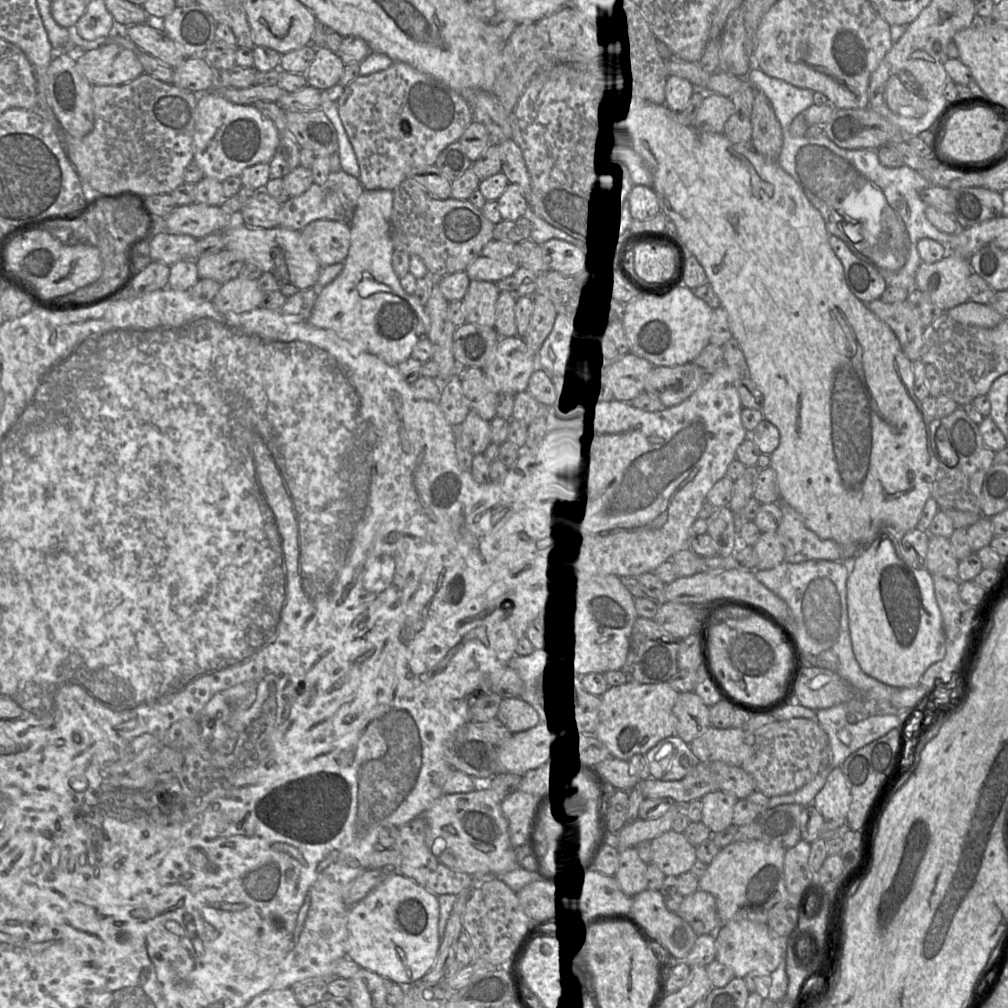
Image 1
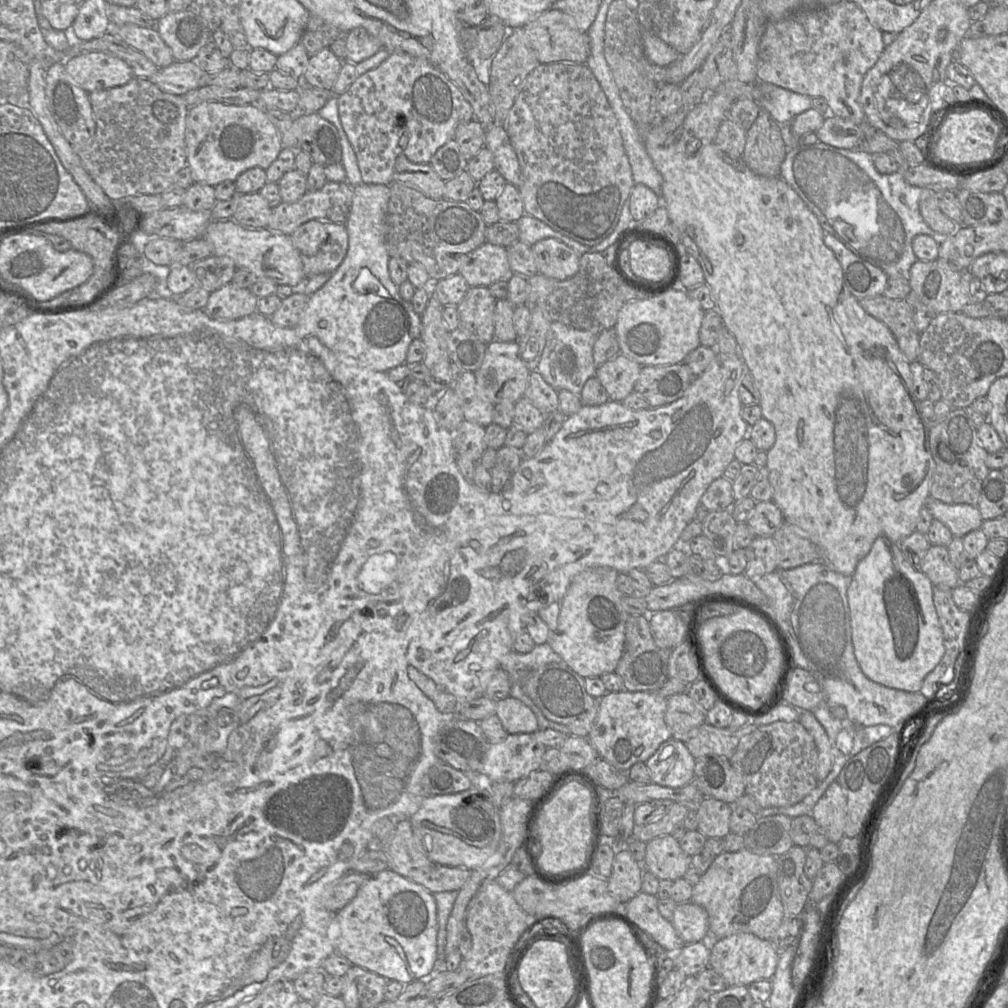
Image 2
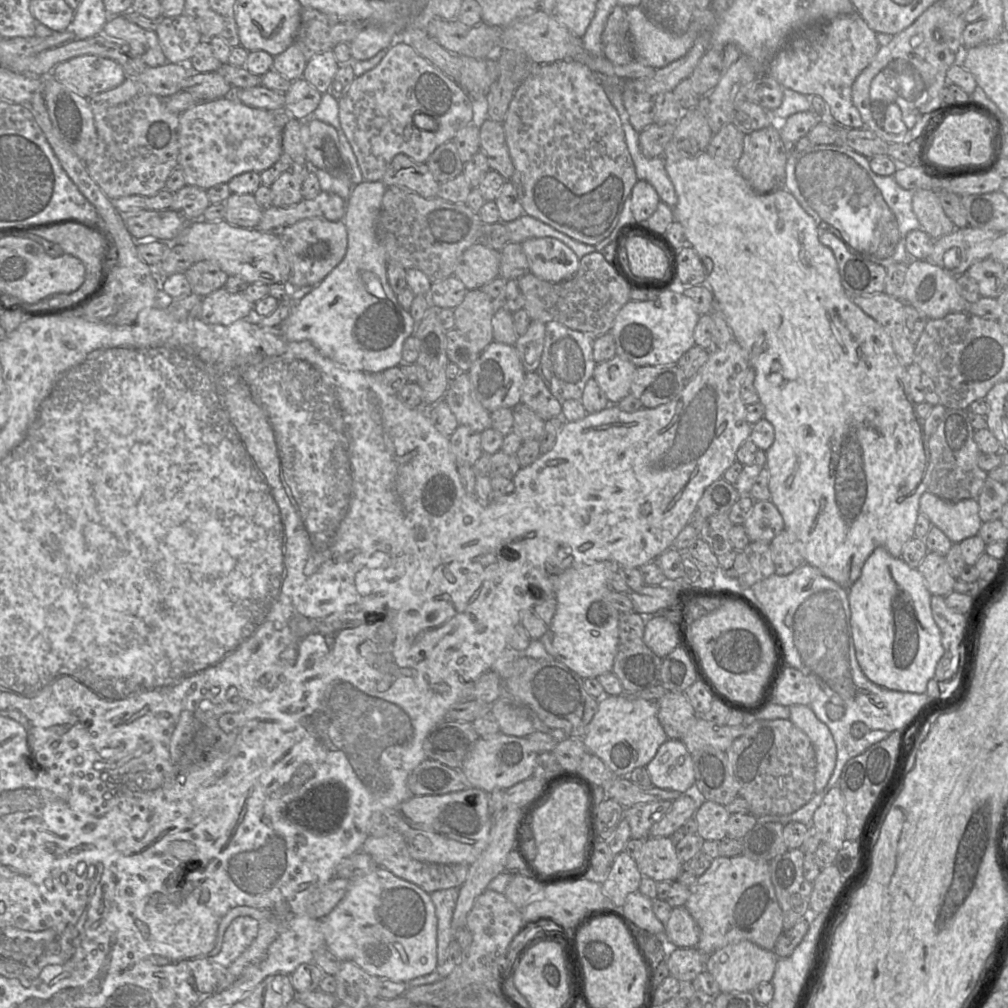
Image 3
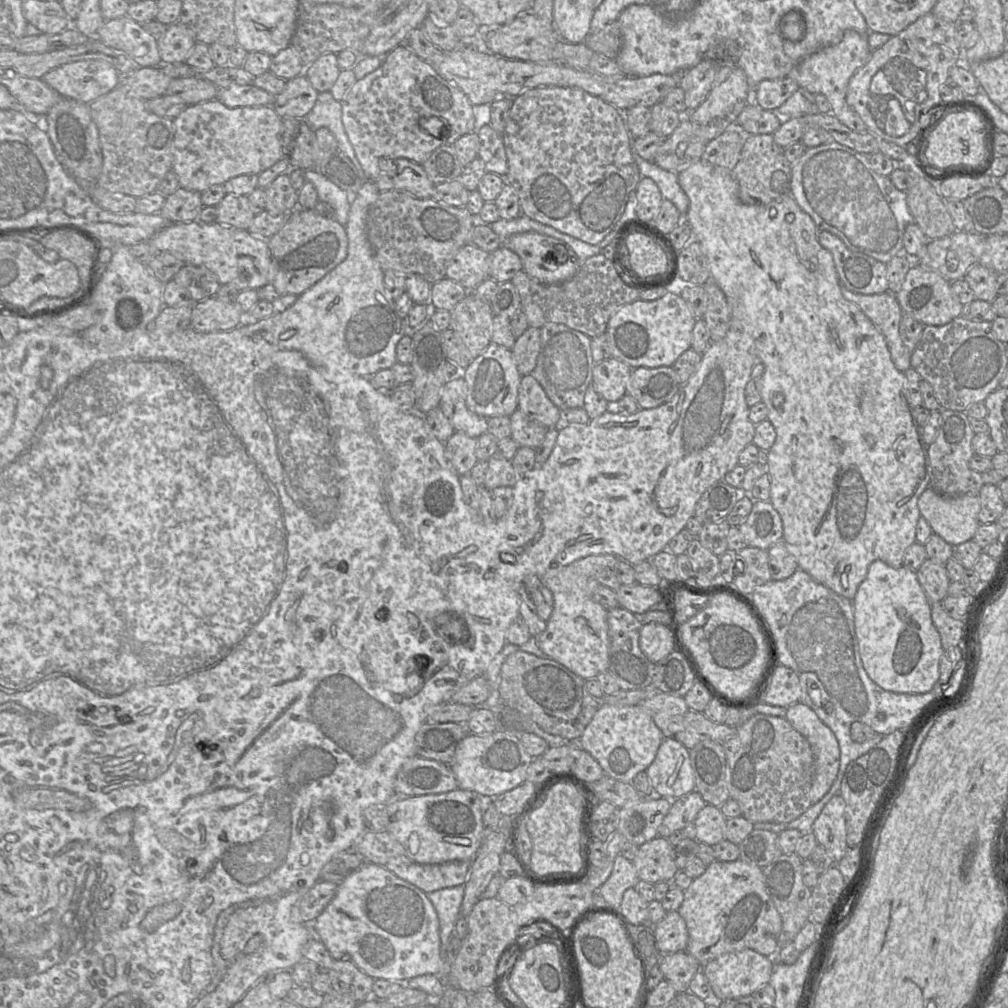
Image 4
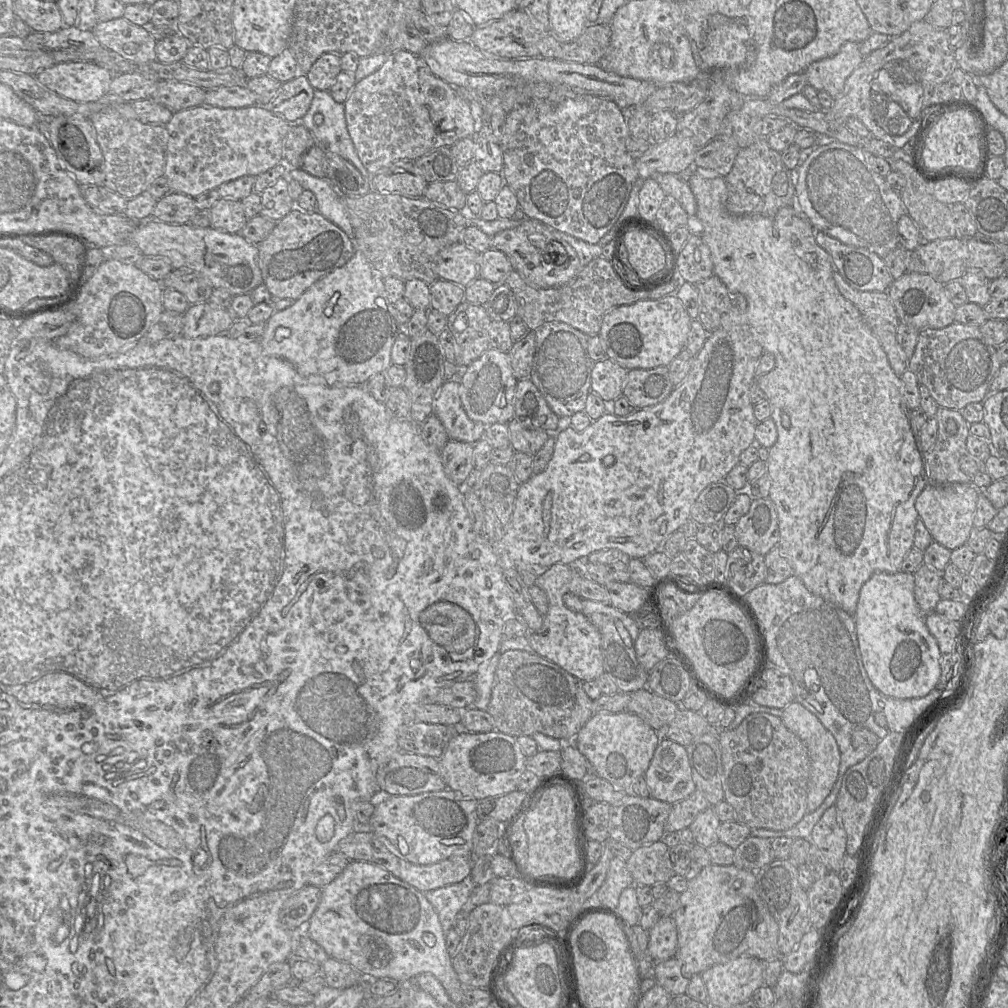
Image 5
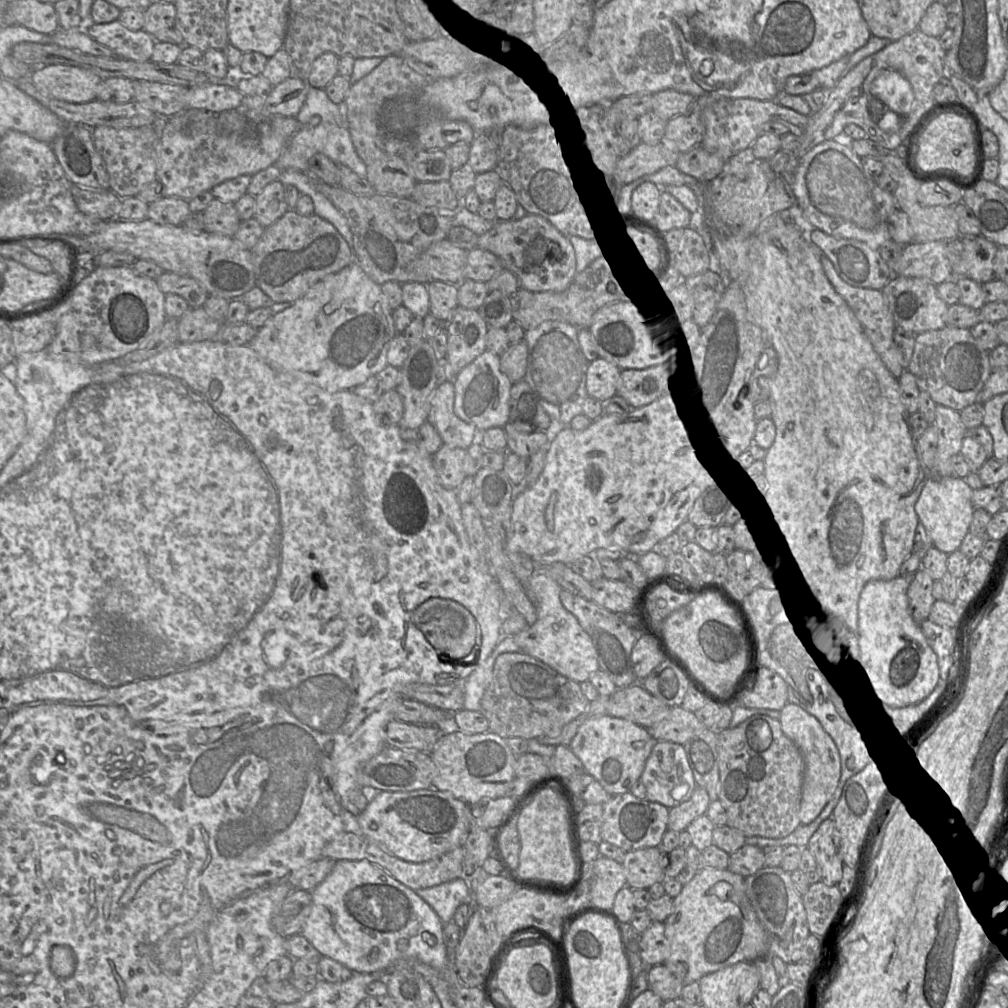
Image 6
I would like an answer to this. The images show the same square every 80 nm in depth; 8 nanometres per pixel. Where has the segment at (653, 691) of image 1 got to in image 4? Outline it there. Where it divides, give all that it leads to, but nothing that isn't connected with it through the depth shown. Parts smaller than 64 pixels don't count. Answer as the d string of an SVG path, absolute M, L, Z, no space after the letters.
M600 703L577 745L597 760L605 775L631 783L639 772L646 771L653 762L663 739L663 733L642 705L616 706Z

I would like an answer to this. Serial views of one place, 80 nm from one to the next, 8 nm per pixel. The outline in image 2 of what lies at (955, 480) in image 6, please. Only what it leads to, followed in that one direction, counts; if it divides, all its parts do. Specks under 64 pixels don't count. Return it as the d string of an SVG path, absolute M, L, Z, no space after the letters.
M929 496L926 507L933 518L946 525L956 537L980 528L984 521L977 506L969 504L945 504Z

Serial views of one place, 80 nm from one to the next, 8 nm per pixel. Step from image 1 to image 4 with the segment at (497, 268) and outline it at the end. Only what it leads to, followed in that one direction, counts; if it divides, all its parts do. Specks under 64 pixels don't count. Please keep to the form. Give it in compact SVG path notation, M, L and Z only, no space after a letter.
M467 243L449 261L446 277L469 291L489 277L489 268L490 253Z

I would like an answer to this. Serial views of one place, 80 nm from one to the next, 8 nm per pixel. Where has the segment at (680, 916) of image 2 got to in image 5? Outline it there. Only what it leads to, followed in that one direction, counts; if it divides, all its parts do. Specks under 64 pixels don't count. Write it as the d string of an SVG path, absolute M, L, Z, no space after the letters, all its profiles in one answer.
M671 916L661 917L649 930L648 950L656 962L675 956L678 946L677 928Z

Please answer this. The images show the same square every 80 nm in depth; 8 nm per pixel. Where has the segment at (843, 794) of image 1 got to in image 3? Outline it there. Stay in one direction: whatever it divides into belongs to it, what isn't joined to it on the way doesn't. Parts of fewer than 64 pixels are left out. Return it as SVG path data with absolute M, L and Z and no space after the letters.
M834 786L815 810L812 824L823 843L835 851L842 848L847 828L844 796L838 786Z

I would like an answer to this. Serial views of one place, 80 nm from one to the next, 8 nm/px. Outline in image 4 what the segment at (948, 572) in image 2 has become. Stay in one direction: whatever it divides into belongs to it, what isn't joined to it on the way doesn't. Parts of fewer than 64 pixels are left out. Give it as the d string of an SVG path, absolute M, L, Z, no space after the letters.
M926 559L916 571L929 603L941 602L948 595L950 579L945 564Z

